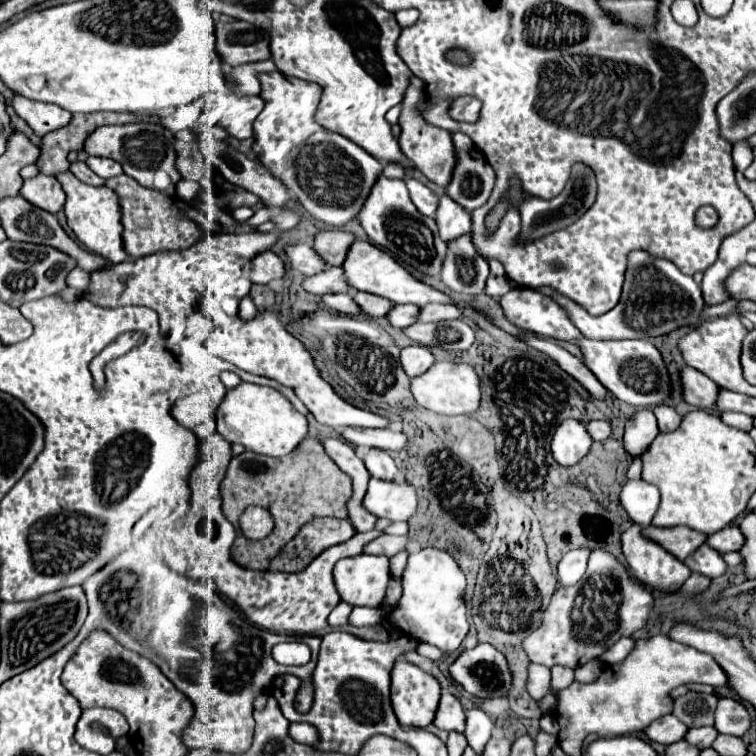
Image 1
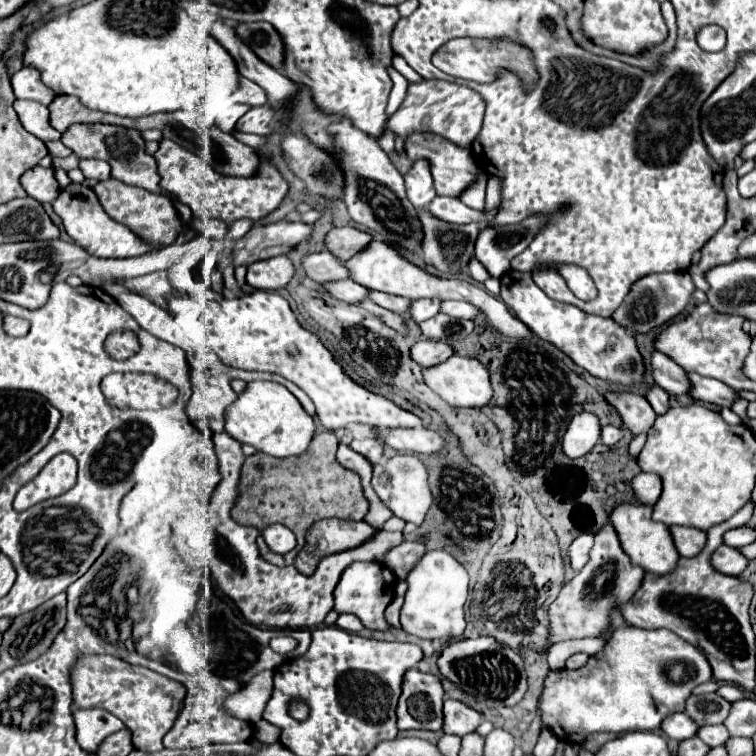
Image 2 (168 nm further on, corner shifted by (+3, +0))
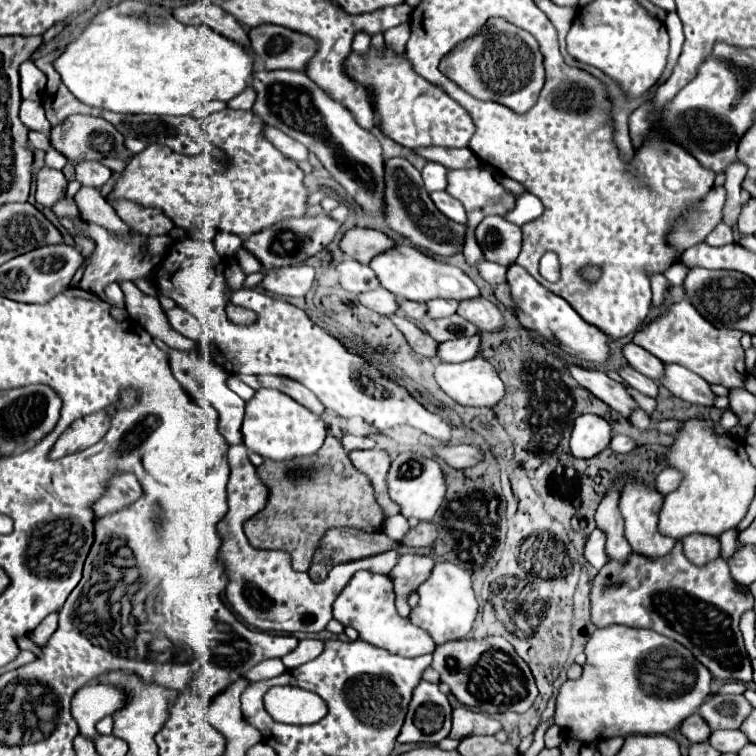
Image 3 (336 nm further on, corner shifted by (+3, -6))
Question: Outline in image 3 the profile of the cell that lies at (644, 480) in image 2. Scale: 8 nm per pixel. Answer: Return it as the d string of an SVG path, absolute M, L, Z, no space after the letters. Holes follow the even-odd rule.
M666 468L666 470L662 470L662 472L658 474L658 478L656 478L656 482L654 482L654 488L656 488L656 492L660 492L662 496L666 496L668 492L672 492L672 490L678 488L680 480L682 480L680 472L676 472L674 468Z

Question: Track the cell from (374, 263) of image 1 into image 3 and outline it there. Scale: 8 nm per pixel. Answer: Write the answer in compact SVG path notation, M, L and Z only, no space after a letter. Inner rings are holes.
M410 244L392 246L392 250L386 250L374 256L368 266L374 270L380 286L392 292L396 298L414 300L414 302L428 302L432 298L452 298L452 300L462 302L462 300L480 296L478 286L460 268L436 262L424 256L422 252L418 252L416 248L412 248Z

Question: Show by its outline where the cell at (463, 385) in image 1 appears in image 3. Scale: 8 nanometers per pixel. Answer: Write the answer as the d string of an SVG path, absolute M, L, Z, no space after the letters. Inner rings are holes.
M476 356L460 364L438 364L434 378L438 386L462 406L492 408L504 396L504 384L492 364Z

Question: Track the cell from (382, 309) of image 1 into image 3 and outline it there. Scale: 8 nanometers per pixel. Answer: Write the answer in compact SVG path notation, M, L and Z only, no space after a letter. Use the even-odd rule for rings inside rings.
M400 300L398 310L408 316L410 320L422 320L426 316L426 304L418 304L418 302L410 302L410 300Z

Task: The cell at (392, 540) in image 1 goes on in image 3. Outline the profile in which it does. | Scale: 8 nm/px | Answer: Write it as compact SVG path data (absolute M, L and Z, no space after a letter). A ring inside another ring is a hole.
M402 554L398 564L392 568L390 578L394 582L395 606L402 618L407 618L410 613L410 606L406 604L408 594L430 576L432 568L434 560L420 554Z

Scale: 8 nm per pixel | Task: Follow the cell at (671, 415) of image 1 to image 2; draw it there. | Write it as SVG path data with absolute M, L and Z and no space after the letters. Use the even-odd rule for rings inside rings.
M650 386L646 392L646 400L654 406L656 414L662 414L668 410L668 392L662 390L660 386Z

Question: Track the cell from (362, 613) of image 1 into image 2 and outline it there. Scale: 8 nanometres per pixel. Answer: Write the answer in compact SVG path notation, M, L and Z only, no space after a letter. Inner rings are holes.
M340 614L336 626L344 628L344 630L348 630L348 632L360 632L360 630L364 628L362 622L360 622L356 616L352 616L352 614Z

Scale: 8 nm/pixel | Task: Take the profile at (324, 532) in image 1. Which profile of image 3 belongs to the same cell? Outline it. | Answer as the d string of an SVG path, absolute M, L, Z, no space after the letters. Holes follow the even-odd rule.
M332 528L324 532L314 552L308 576L314 582L322 582L328 576L330 568L336 564L368 558L394 546L396 544L382 530L364 532L358 528Z

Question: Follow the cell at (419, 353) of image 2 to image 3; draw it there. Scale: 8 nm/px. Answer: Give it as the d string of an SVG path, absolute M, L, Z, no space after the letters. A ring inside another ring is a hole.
M478 336L456 338L456 340L450 340L450 342L442 342L442 344L438 344L436 358L440 362L464 362L464 360L470 360L470 358L476 356L478 344L480 344Z

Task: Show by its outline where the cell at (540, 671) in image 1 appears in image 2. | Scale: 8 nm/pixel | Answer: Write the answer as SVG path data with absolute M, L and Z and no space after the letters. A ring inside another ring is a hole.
M620 626L616 628L608 638L600 652L592 654L586 662L586 666L578 670L552 670L544 680L544 690L540 698L540 710L542 720L546 726L552 728L556 738L582 744L588 734L594 732L614 732L624 734L630 730L658 730L660 722L674 712L684 710L684 702L692 694L692 690L698 684L704 684L712 680L712 668L706 660L706 656L688 644L686 640L678 638L674 632L658 628L658 630L642 630L634 626ZM674 662L686 662L688 664L688 682L676 684L666 676L666 668Z

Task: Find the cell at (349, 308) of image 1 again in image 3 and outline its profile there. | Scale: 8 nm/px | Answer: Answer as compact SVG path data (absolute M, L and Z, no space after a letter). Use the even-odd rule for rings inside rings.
M390 314L388 316L392 320L392 324L396 324L396 328L404 334L404 338L408 340L410 348L418 354L424 354L424 356L434 356L436 352L436 340L432 340L426 332L422 332L414 322L410 322L408 318L404 318L402 314Z

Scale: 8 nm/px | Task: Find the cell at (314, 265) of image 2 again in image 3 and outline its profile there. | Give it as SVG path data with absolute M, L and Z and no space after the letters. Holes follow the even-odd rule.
M346 258L342 260L338 266L336 266L338 274L340 274L340 286L348 292L366 292L366 290L374 290L378 288L378 280L376 276L372 276L372 270L364 264L358 264L356 260L352 258Z

